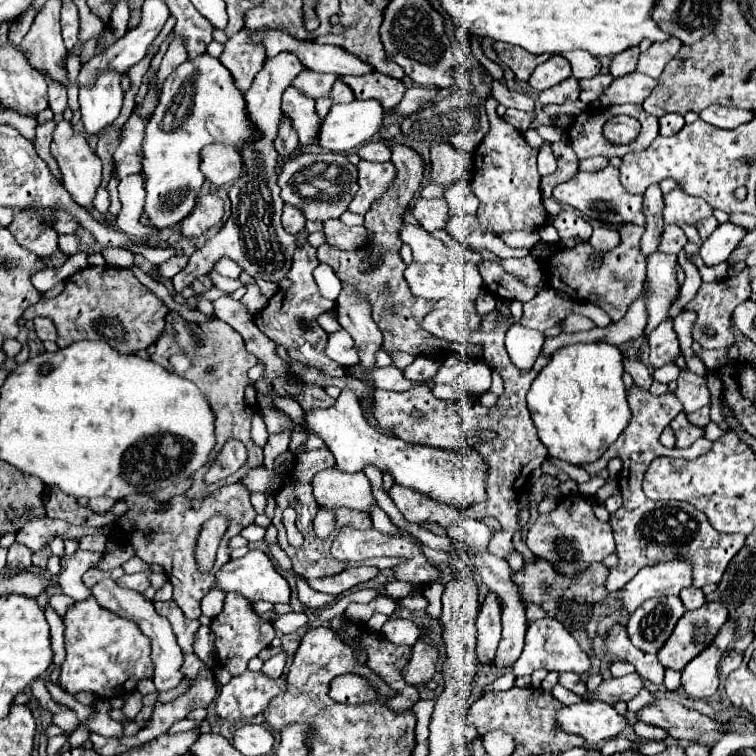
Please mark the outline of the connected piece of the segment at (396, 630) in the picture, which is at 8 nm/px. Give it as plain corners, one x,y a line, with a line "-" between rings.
405,618
387,620
383,624
381,632
383,632
385,640
389,640
393,644
403,644
403,646
413,646
421,636
421,628
413,620
405,620

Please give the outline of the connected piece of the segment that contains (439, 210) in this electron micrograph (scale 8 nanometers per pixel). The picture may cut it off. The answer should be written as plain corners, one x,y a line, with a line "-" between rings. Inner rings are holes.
417,198
411,206
411,214
415,216
415,220
419,222
421,228
425,228
427,232
433,232
437,228
445,226
447,220
447,204
445,200
425,200
425,198

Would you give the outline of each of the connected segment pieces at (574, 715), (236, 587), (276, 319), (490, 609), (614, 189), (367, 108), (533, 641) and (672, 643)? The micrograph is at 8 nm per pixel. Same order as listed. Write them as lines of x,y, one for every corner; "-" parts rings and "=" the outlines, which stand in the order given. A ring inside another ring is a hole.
587,700
581,704
563,706
561,712
557,712
557,722
565,728
565,732
583,736
591,746
617,736
629,726
629,720
621,716
615,706
=
249,550
243,558
237,560
229,560
219,572
217,572
217,588
225,590
225,592
239,592
245,598
249,598
251,602
257,600
265,600
271,604
289,604
291,600
291,590
287,580
275,570
273,562
269,560
269,556
261,550
=
303,230
297,234
297,250
293,254
293,266
287,272
291,286
269,298
269,304
259,314
255,314
255,324
267,338
271,338
277,344
283,344
293,360
299,360
307,366
321,368
325,374
339,378
339,376
345,376
345,368
341,364
333,362
331,358
327,358
327,354
325,354
327,332
317,324
317,316
323,312
329,312
333,308
331,300
325,300
319,296
317,286
311,278
311,272
317,264
319,264
319,260
315,256
315,248
307,244
307,232
=
489,592
485,602
481,604
481,612
477,618
477,660
481,664
489,664
495,656
497,644
501,638
501,600
497,594
=
607,166
599,172
579,172
573,180
567,180
553,190
553,198
559,204
567,204
577,208
581,214
601,220
607,224
625,224
633,222
637,226
645,226
645,214
643,214
643,196
635,196
625,192
625,188
619,182
619,170
613,166
=
353,100
349,104
333,104
333,110
321,124
321,132
317,136
317,144
331,152
347,152
357,148
359,144
367,144
383,126
385,108
379,100
=
545,616
541,620
535,620
529,624
527,636
525,636
525,648
519,656
519,660
513,664
513,674
525,676
537,668
555,670
555,672
575,672
575,674
583,676
583,674
591,672
591,658
579,648
575,638
567,632
567,628
559,620
=
707,602
699,610
685,612
665,648
659,652
659,660
665,668
683,670
701,650
705,650
721,624
727,620
727,606
721,602

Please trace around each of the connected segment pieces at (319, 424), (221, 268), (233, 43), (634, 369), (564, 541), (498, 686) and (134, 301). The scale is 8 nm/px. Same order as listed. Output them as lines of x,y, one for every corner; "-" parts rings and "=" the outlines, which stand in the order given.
341,390
341,396
331,408
325,410
307,410
303,416
303,422
295,422
289,414
267,408
261,410
267,432
281,434
285,430
303,430
319,436
327,448
333,452
337,466
345,472
359,472
365,466
375,466
381,472
387,472
393,476
393,482
411,488
427,498
431,498
437,504
445,504
451,508
469,508
477,502
485,502
487,496
487,474
489,464
483,460
483,456
471,448
465,446
463,450
443,450
443,448
431,448
421,444
411,444
401,438
385,436
373,426
369,426
361,414
359,400
351,390
=
221,258
221,260
217,260
217,262
215,262
213,270
215,270
215,272
219,272
221,276
237,278
237,276
239,276
239,272
241,272
241,266
239,266
237,262
229,260
229,258
=
243,28
227,40
225,52
219,56
219,60
233,74
237,88
247,92
265,60
265,46
261,42
253,42
251,30
=
623,358
623,366
625,366
625,372
629,372
633,376
635,386
639,386
641,390
649,390
651,388
653,378
651,378
651,374
649,374
645,364
641,364
639,360
633,360
633,358
=
581,494
563,496
555,510
551,510
549,514
539,514
533,528
527,534
525,544
535,556
551,562
555,572
561,572
571,578
585,572
591,562
603,562
607,554
615,552
611,524
601,522
593,514
591,502
=
511,672
505,674
505,676
499,676
499,678
495,678
491,684
487,684
483,688
483,694
487,694
487,692
499,692
499,690
509,690
509,688
513,688
513,680
515,680
515,676
=
87,266
85,270
73,274
69,280
65,280
65,288
55,298
41,298
37,304
25,310
23,318
33,320
37,316
47,316
53,320
57,328
57,346
67,348
73,342
79,342
83,338
87,340
103,340
111,348
115,348
121,354
133,354
135,350
145,350
157,336
161,334
165,316
169,308
151,292
147,290
131,270
127,268
109,268
109,266

